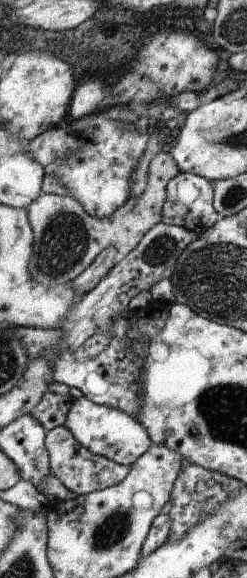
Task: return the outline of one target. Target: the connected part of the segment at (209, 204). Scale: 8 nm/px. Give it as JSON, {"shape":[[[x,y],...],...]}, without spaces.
{"shape":[[[181,172],[168,185],[168,196],[164,205],[163,222],[169,225],[179,225],[193,230],[199,236],[213,227],[222,216],[215,209],[215,183],[207,177],[191,173]]]}

